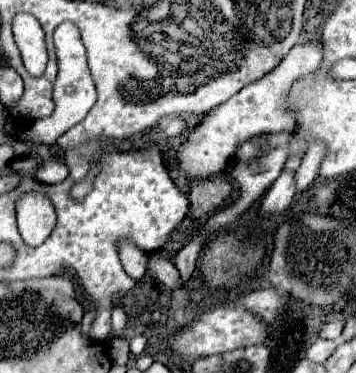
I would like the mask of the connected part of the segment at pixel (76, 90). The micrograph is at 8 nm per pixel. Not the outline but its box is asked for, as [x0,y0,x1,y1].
[22,22,96,146]

